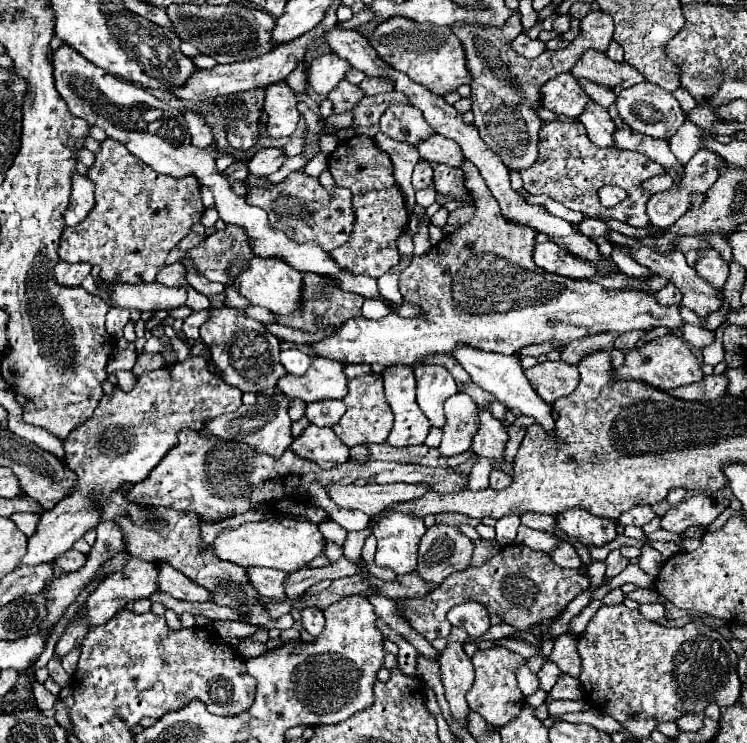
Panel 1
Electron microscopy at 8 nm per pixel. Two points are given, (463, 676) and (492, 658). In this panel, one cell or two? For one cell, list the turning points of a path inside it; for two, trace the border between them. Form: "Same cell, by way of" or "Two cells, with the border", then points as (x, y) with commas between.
Two cells, with the border (470, 710), (469, 704), (466, 700), (466, 694), (469, 692), (469, 689), (473, 686), (475, 680), (474, 665), (471, 661), (471, 658)

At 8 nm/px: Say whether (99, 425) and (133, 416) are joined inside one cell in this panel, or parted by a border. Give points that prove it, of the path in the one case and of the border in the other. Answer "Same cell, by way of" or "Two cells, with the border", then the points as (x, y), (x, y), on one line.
Same cell, by way of (116, 418)

